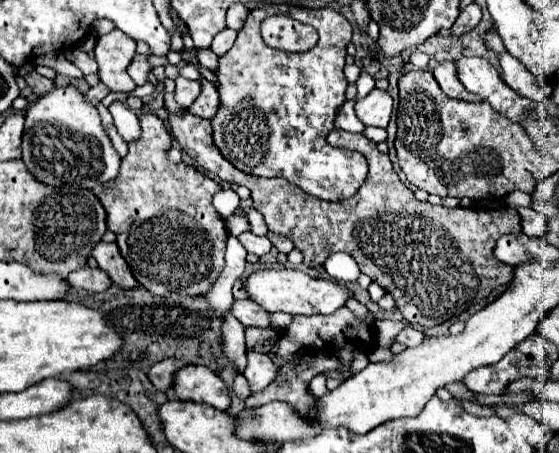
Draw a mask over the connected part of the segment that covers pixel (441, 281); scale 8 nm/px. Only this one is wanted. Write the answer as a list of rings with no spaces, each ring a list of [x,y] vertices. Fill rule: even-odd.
[[[169,111],[169,127],[181,149],[205,171],[230,184],[251,189],[253,207],[263,213],[269,231],[289,237],[295,249],[303,253],[307,267],[319,269],[335,251],[353,255],[361,271],[393,295],[397,309],[409,323],[423,327],[439,325],[513,279],[513,267],[493,257],[493,243],[505,233],[521,233],[521,221],[515,209],[479,205],[445,209],[421,203],[397,177],[389,155],[379,153],[377,143],[363,133],[331,131],[337,147],[359,151],[369,161],[369,177],[361,189],[347,201],[331,203],[307,195],[285,179],[253,177],[235,169],[217,151],[209,119],[197,119],[191,111]]]

